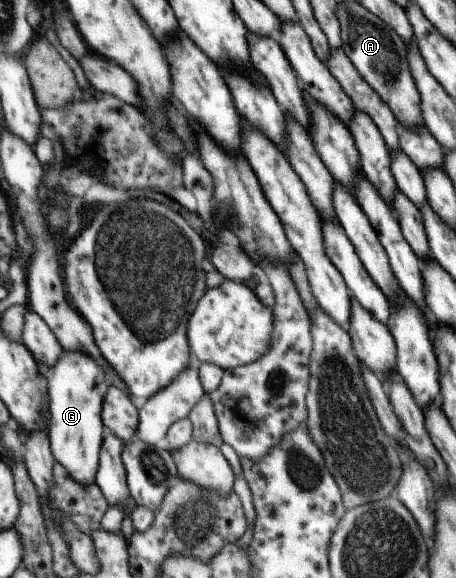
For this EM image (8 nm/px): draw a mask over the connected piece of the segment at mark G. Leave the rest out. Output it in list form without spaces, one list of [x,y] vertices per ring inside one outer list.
[[[62,351],[46,380],[49,396],[48,442],[53,459],[59,462],[81,487],[95,482],[100,440],[103,440],[100,406],[106,392],[103,370],[88,356]]]

